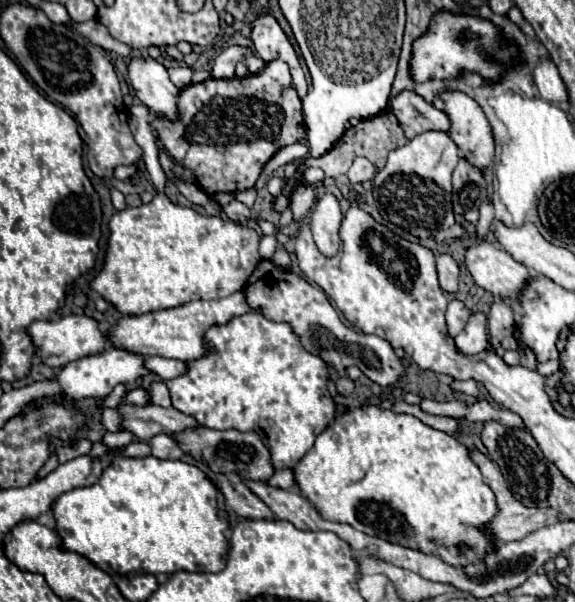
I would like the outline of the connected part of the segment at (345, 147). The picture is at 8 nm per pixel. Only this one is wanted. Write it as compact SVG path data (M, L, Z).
M388 110L388 112L382 112L382 114L374 116L374 118L360 120L356 126L348 128L348 130L342 134L342 138L340 138L324 156L320 156L320 158L308 158L308 160L306 160L306 166L308 166L308 168L310 168L310 166L318 166L318 168L324 170L326 176L336 178L336 176L348 172L348 168L350 168L350 164L352 164L354 158L364 156L364 158L368 158L376 168L382 168L382 166L386 164L388 152L392 152L394 148L404 146L406 142L408 142L408 138L404 136L404 130L400 128L396 116Z

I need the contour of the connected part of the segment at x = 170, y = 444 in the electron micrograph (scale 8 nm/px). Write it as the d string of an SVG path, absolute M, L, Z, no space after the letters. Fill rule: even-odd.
M166 434L154 436L148 444L150 444L152 454L154 454L156 458L168 458L168 454L170 454L174 448L178 448L178 442L176 442L174 438L166 436Z

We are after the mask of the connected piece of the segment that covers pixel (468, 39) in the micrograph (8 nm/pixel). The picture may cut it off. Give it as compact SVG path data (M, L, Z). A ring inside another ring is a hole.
M440 10L430 18L430 24L422 36L412 42L410 76L414 82L426 80L458 80L464 74L478 74L484 84L496 84L504 74L522 62L522 54L516 42L508 40L502 30L480 16L454 14Z

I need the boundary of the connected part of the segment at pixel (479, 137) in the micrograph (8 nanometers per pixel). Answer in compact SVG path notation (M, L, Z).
M444 92L442 100L452 122L450 138L472 166L486 172L494 162L496 140L482 108L462 92Z

